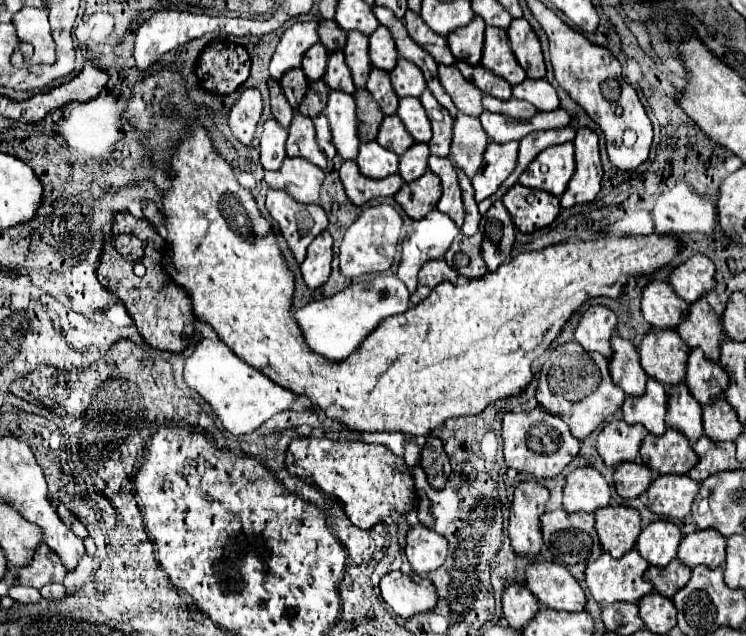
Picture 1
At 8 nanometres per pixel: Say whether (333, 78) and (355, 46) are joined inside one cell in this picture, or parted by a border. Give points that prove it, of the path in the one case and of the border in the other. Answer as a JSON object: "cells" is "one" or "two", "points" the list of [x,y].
{"cells":"two","points":[[343,51],[346,64],[350,69],[352,80],[354,81],[354,84],[356,85],[357,89]]}

